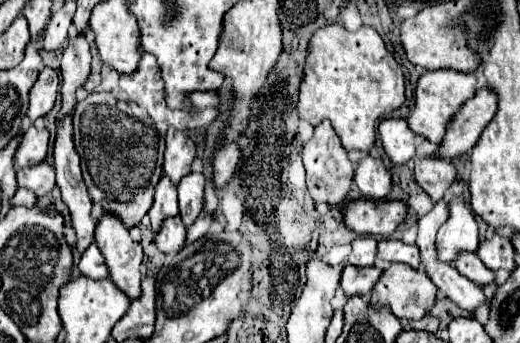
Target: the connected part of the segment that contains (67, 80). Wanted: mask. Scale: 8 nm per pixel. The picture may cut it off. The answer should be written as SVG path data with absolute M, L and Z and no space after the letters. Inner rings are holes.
M74 35L72 41L66 45L60 63L60 73L62 73L62 109L58 117L64 117L74 113L76 89L82 87L90 75L90 51L84 35Z

